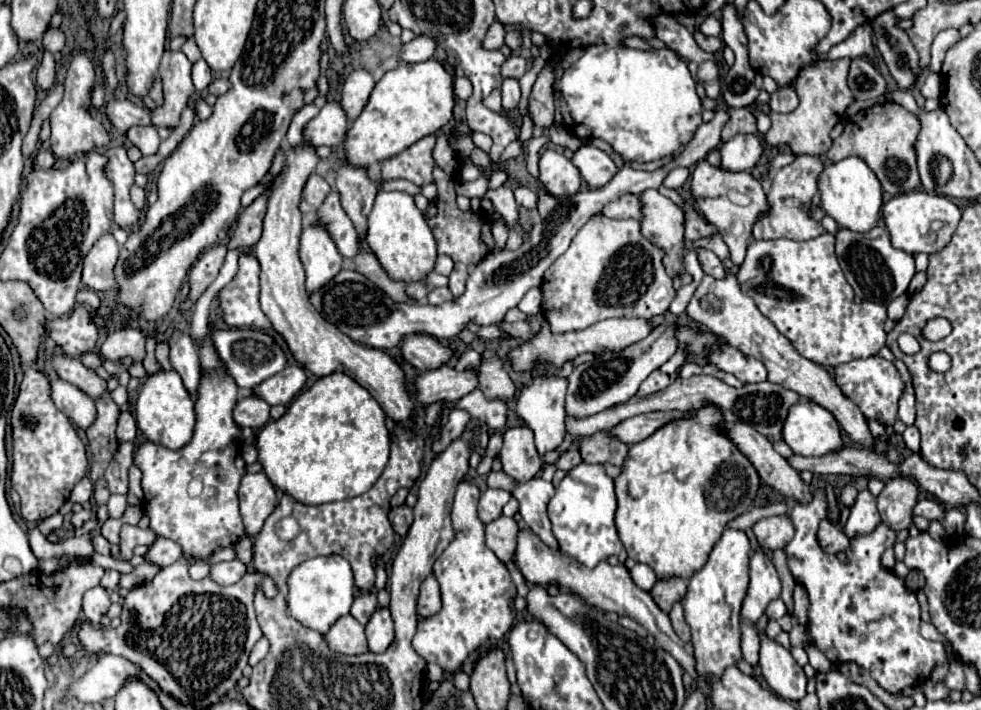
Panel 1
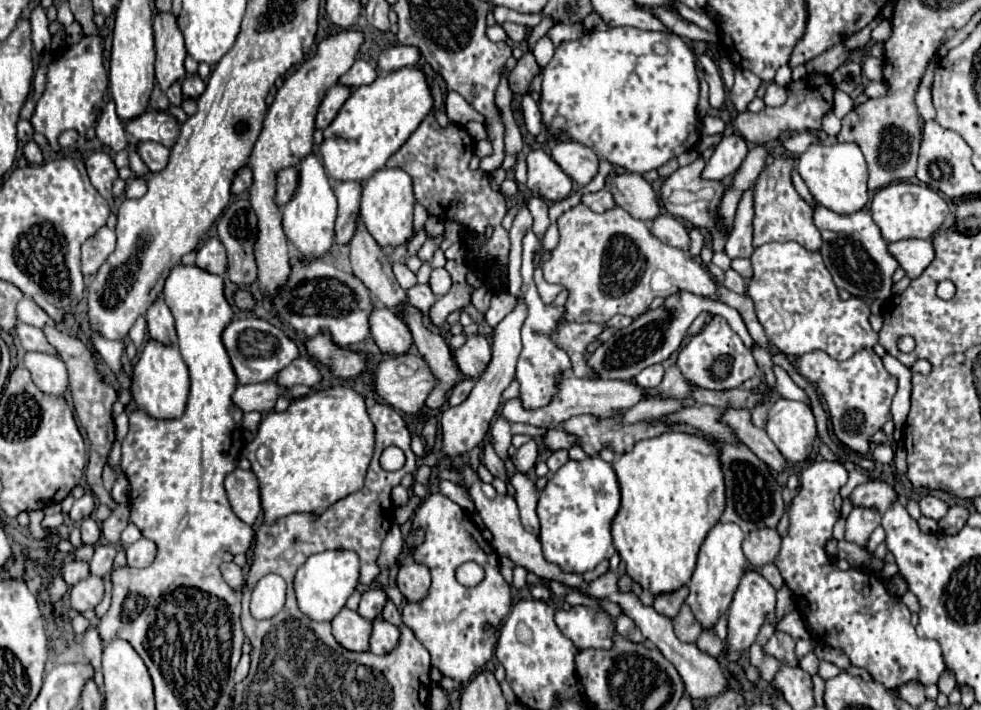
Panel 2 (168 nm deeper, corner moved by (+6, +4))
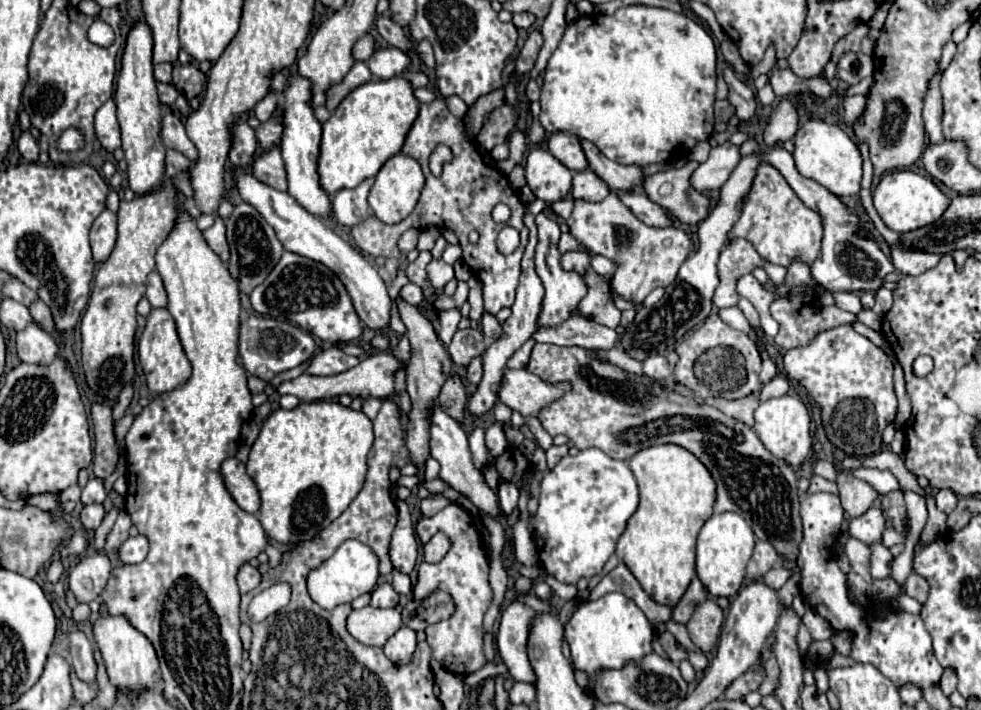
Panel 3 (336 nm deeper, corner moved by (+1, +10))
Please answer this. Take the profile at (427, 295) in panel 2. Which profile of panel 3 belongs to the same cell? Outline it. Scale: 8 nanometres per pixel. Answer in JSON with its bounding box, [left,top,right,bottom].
[400,284,422,306]

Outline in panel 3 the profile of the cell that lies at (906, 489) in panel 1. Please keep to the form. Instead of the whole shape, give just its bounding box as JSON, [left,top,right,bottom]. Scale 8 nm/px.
[836,468,878,518]

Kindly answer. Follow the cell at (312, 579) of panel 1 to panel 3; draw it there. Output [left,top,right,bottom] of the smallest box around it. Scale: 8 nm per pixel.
[308,540,378,608]

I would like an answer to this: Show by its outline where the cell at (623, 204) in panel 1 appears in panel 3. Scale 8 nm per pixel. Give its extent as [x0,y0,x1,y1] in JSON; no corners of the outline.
[572,170,610,202]

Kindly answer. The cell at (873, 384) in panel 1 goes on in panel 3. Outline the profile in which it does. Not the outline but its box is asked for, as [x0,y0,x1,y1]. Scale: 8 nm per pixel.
[784,326,896,456]

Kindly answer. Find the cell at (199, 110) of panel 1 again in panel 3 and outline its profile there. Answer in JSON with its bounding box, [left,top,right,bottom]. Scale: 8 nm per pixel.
[154,62,172,84]

